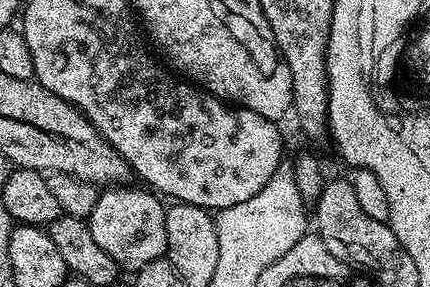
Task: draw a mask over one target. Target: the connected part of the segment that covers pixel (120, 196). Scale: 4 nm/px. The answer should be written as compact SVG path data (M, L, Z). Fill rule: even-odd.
M122 183L98 192L95 211L91 211L87 220L95 243L99 243L99 247L103 247L103 251L107 251L107 255L111 255L111 259L115 259L118 267L122 270L136 271L143 268L147 263L159 261L165 257L165 248L167 247L166 206L161 205L162 198L156 192L145 187L132 189L131 186L132 184Z

